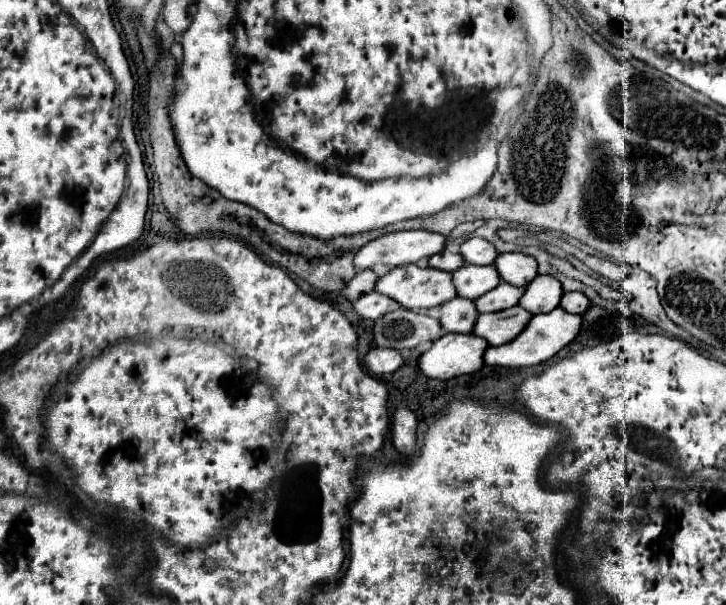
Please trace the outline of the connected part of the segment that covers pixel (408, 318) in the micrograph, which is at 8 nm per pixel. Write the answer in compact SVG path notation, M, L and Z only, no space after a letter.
M402 307L374 323L374 341L378 347L414 349L424 341L436 341L440 337L442 327L438 319Z

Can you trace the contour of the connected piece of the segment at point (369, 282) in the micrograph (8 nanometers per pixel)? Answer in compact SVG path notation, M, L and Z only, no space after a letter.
M370 269L360 271L360 273L348 283L346 291L342 291L342 295L344 295L346 299L350 299L350 301L356 301L358 297L370 293L370 291L374 289L376 281L378 281L378 275L376 275L374 271L370 271Z

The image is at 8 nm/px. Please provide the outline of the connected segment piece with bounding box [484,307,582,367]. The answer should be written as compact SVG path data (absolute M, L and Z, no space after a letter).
M556 307L554 311L546 315L534 315L532 321L526 325L526 329L514 341L500 345L500 347L488 347L484 353L484 363L500 365L500 367L530 367L530 365L544 363L578 335L580 323L582 323L582 317L572 315L564 311L562 307Z

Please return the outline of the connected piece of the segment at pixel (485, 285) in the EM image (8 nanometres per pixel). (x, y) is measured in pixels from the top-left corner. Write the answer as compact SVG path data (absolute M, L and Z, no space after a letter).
M464 265L452 273L458 295L466 299L478 299L486 291L498 287L500 275L494 265Z

